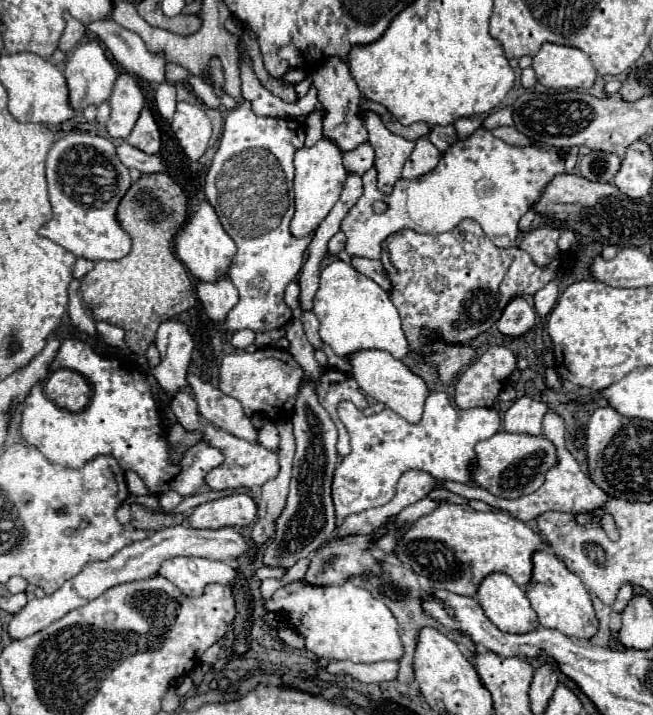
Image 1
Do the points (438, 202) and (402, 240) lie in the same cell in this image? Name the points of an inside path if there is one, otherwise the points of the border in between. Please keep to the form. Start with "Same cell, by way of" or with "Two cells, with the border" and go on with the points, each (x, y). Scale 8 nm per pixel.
Two cells, with the border (380, 260), (383, 241), (397, 231), (412, 229), (415, 233), (438, 235), (452, 231), (465, 219), (477, 221), (485, 235), (497, 247), (504, 248)

